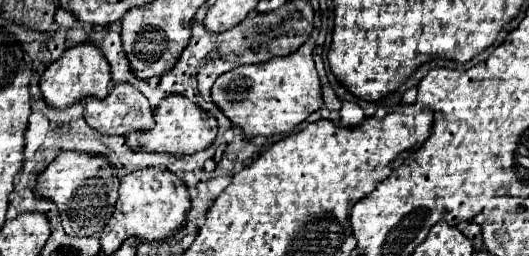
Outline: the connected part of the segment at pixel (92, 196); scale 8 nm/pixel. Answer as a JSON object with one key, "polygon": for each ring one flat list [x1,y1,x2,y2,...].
{"polygon":[[62,152,40,176,34,194,52,200,58,208,64,232,74,238,94,236,102,232,108,218,114,212,118,198,118,176,116,168,106,156,90,156,78,152]]}

